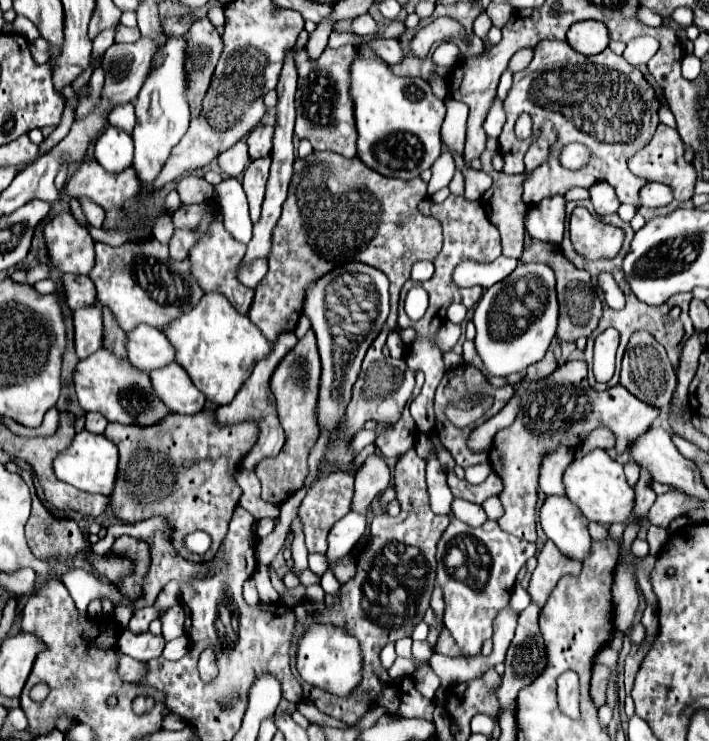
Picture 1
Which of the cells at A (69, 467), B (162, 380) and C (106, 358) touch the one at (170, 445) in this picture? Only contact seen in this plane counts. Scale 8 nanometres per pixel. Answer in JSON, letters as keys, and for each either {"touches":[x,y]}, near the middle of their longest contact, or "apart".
{"A":{"touches":[118,460]},"B":{"touches":[188,414]},"C":{"touches":[139,425]}}

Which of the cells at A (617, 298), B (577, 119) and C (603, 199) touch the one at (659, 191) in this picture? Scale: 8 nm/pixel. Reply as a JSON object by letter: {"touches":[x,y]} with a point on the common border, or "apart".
{"A":"apart","B":{"touches":[639,194]},"C":"apart"}

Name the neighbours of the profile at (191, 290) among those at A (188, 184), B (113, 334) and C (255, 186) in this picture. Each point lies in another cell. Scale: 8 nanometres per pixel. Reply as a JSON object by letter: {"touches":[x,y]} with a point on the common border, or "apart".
{"A":"apart","B":{"touches":[114,317]},"C":"apart"}

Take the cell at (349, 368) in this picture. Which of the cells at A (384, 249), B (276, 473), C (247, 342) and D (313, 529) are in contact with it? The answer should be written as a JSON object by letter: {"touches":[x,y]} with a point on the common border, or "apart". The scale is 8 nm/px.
{"A":{"touches":[361,262]},"B":{"touches":[319,380]},"C":"apart","D":{"touches":[346,472]}}

